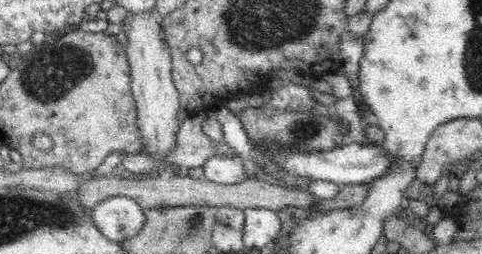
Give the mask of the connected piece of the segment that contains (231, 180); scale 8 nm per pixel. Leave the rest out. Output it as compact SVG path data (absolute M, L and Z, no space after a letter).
M214 155L203 164L204 177L216 184L238 184L248 177L242 160L236 157Z

